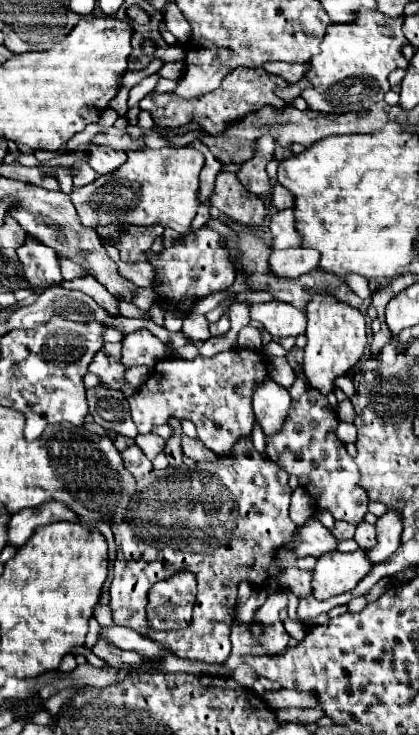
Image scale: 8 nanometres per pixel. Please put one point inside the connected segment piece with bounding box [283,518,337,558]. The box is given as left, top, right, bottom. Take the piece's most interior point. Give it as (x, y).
(313, 539)

